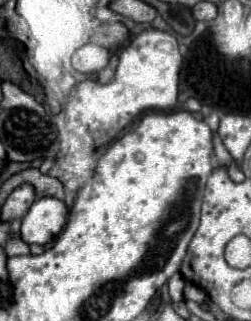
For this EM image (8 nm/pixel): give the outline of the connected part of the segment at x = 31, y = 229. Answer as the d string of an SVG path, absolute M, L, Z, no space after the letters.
M39 197L23 217L21 239L25 243L47 245L51 243L67 223L67 205L55 197Z

